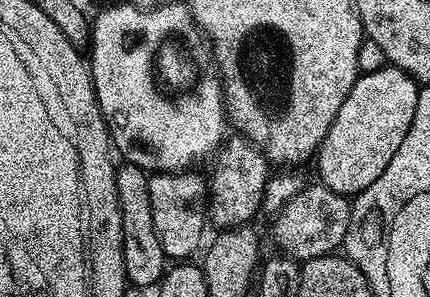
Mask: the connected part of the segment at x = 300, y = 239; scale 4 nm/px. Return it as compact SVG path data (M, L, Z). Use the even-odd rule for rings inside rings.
M313 181L310 187L309 184L302 186L301 191L295 193L295 197L288 199L285 206L276 212L274 219L277 219L273 223L273 239L277 242L276 250L298 261L314 259L334 254L344 244L347 229L351 225L351 203L346 196L327 189L319 181Z

